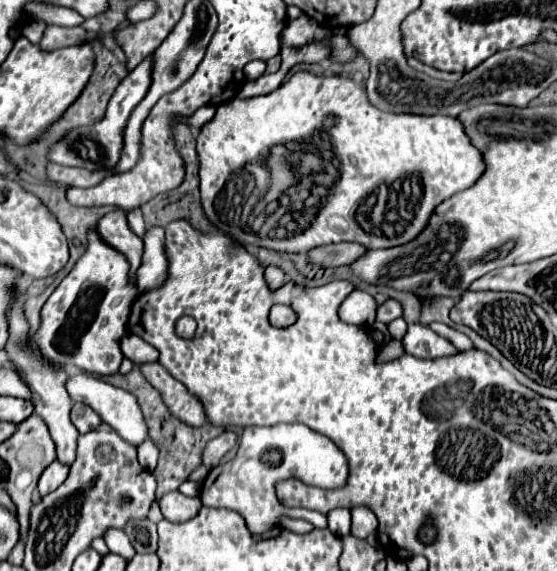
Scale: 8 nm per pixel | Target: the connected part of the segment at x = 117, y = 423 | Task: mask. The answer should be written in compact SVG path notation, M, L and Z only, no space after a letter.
M74 373L66 379L66 389L68 389L68 395L72 397L74 403L84 403L84 405L90 405L100 417L104 423L112 425L122 439L126 439L128 443L132 445L140 445L144 439L148 439L148 427L146 427L146 421L144 421L144 415L140 411L140 405L136 401L136 397L120 387L114 387L106 381L102 381L100 377L92 377L88 373Z

